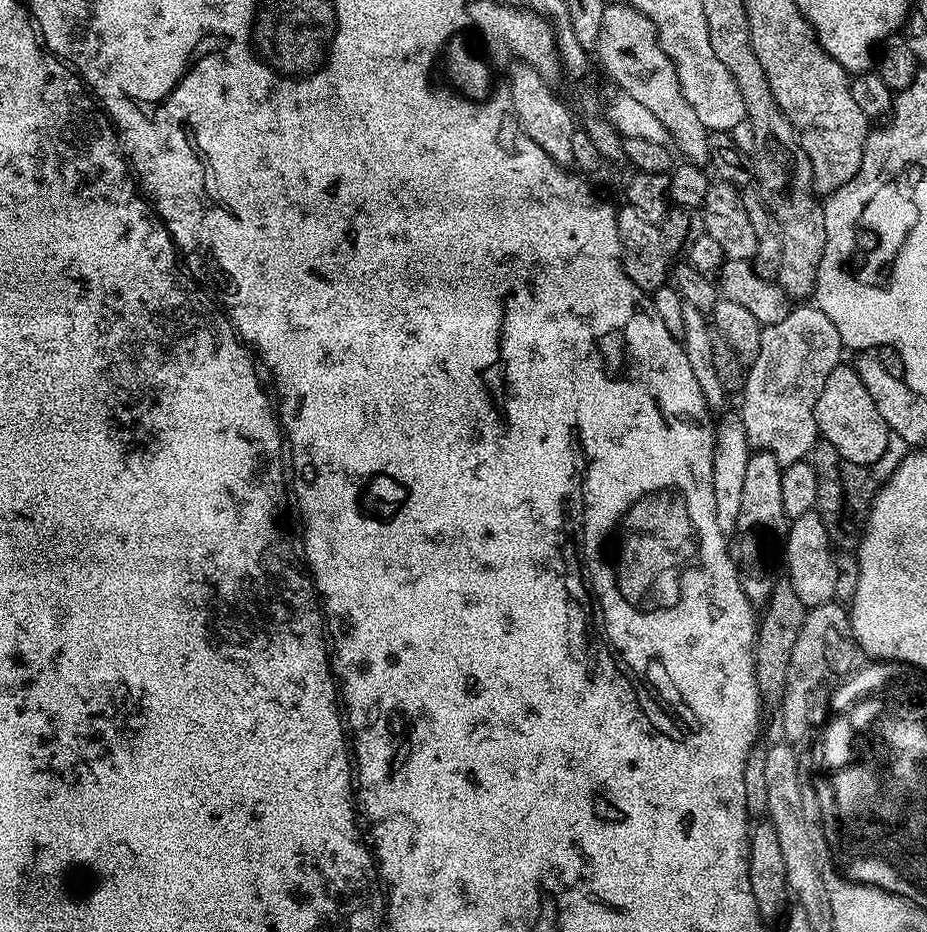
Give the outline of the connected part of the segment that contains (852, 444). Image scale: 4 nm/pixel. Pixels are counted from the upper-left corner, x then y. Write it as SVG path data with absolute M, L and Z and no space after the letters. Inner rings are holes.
M841 366L835 368L826 378L826 386L822 386L822 394L816 403L816 426L819 435L838 454L852 463L875 466L888 452L890 433L882 414L878 414L878 406L874 406L874 398L858 378L855 367Z

